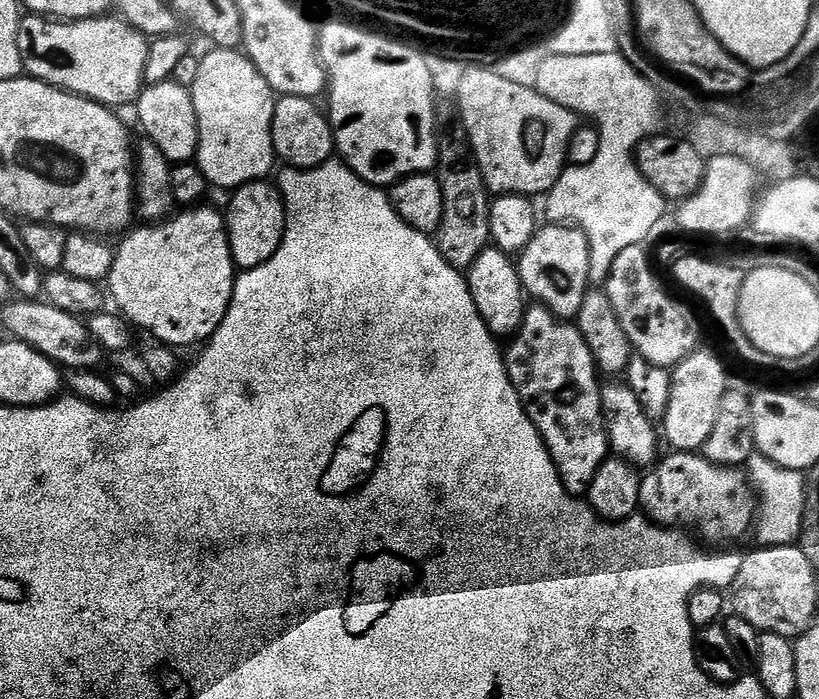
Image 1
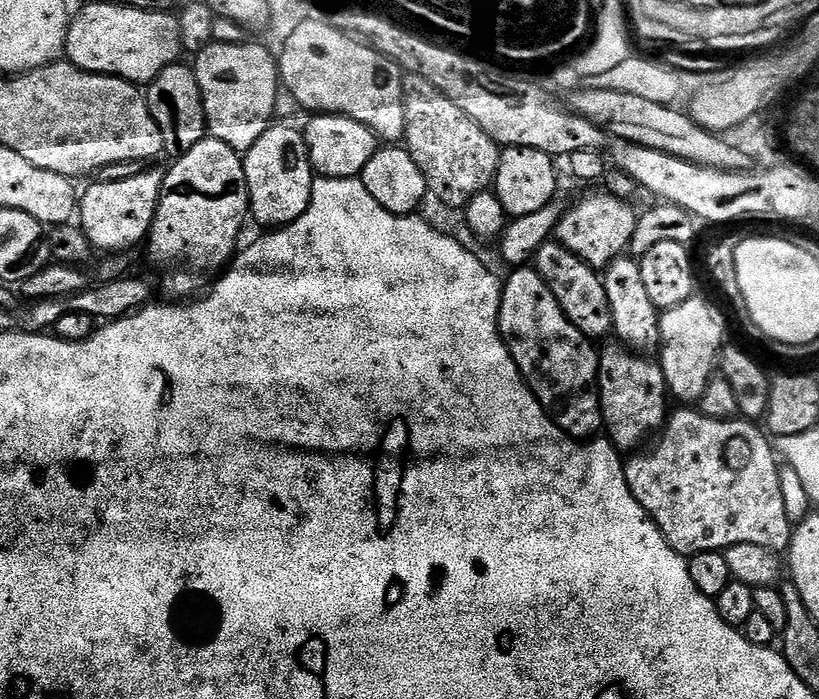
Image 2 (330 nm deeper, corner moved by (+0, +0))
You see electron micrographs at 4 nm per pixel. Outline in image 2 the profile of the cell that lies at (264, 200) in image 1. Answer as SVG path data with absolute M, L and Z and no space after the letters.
M273 123L243 153L243 158L251 219L256 219L264 230L284 228L295 222L310 206L314 179L303 131L288 124Z

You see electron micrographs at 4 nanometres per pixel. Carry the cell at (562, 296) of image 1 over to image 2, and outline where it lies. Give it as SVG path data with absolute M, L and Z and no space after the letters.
M607 190L592 192L589 196L582 197L573 208L569 207L560 217L556 223L555 239L566 246L566 250L578 254L586 266L597 270L608 268L610 262L629 251L634 236L638 212L628 204L631 203L627 199L613 196Z

